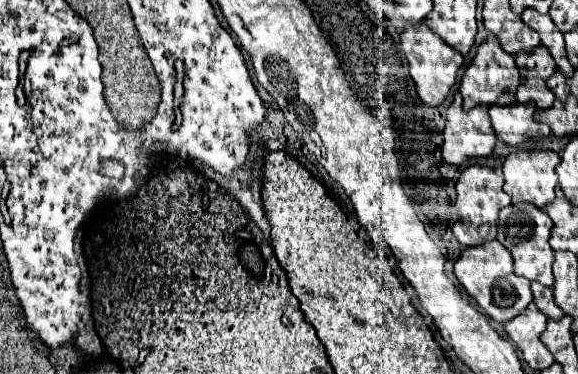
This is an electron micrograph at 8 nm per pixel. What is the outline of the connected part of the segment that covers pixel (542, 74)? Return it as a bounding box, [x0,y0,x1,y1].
[516,47,556,109]

